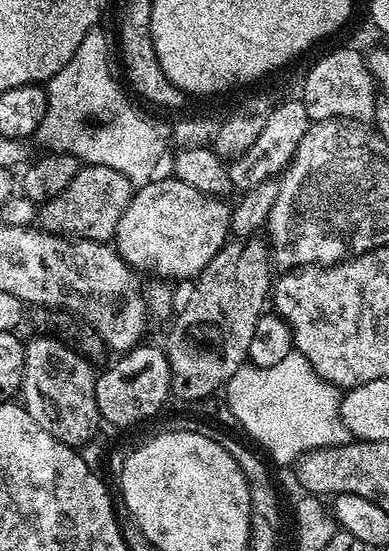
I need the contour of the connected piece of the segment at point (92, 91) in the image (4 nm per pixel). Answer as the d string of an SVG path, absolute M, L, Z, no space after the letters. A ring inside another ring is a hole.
M102 28L90 30L88 36L80 40L72 60L45 83L46 111L42 113L36 138L46 145L47 151L71 154L87 166L113 168L137 188L145 186L159 173L158 161L168 142L162 139L162 130L152 119L137 114L126 103L110 71L110 50L112 54L111 39L110 42L106 39ZM90 118L106 118L106 122L89 126Z

